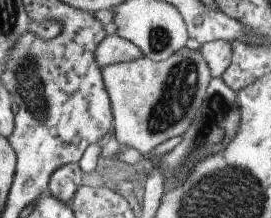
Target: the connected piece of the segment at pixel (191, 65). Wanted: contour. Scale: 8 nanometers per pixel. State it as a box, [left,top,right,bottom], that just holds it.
[101,48,211,158]

